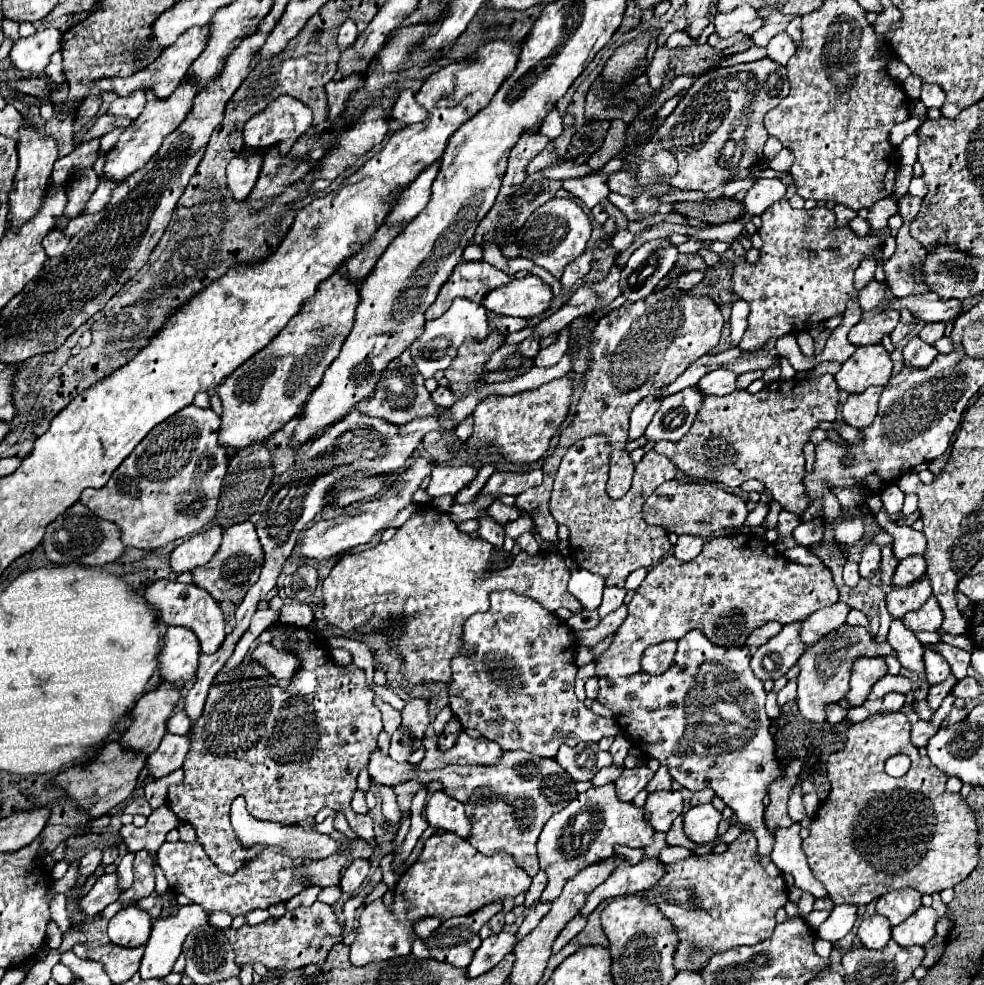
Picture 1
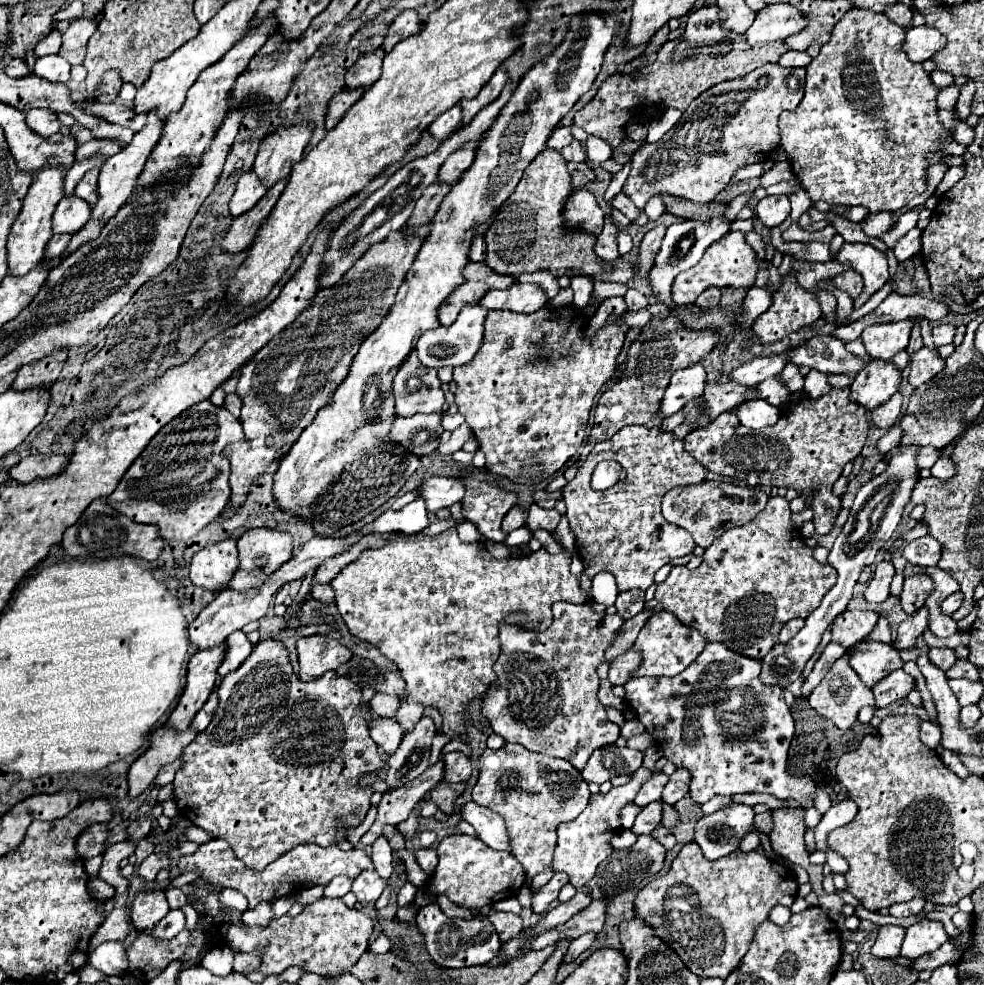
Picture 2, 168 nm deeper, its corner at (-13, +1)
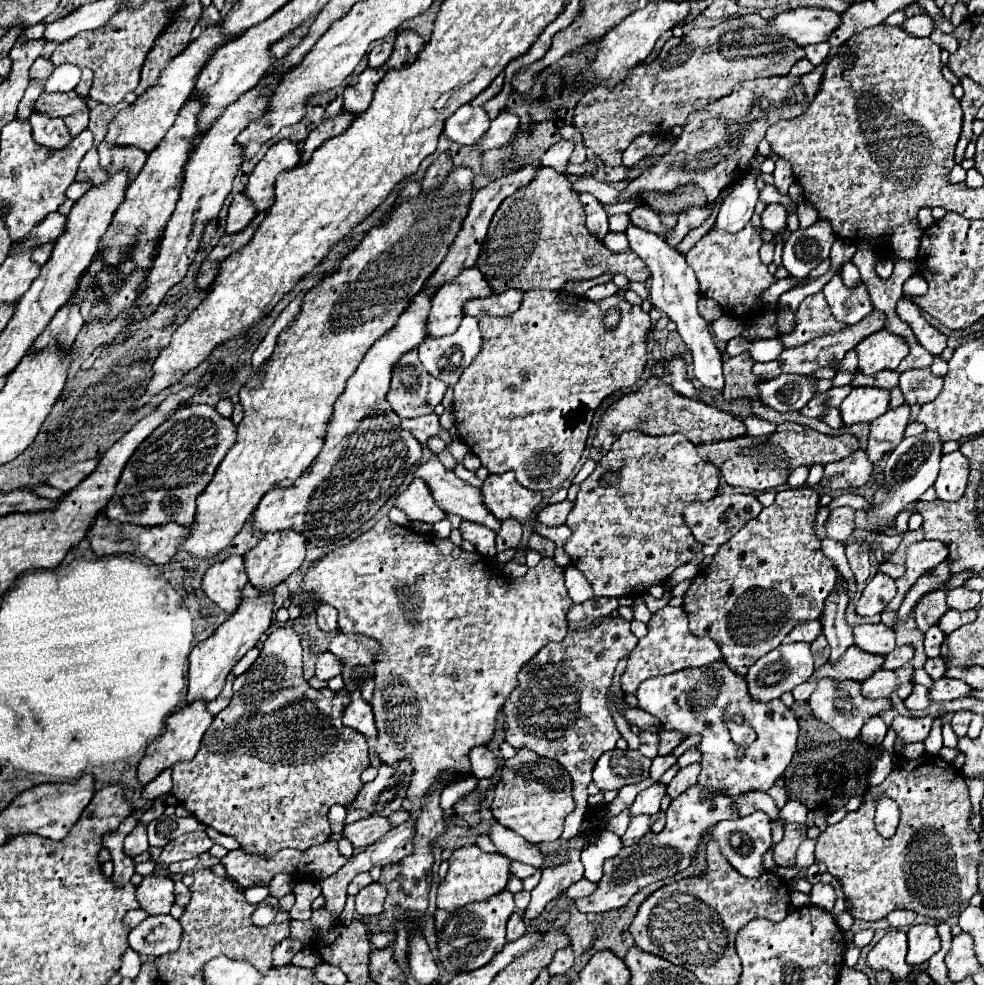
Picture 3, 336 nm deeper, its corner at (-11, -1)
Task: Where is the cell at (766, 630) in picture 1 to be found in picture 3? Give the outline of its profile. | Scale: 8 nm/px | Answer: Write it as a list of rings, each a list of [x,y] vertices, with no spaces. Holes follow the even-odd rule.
[[[805,621],[805,623],[799,623],[797,627],[791,629],[791,633],[787,635],[789,641],[805,641],[805,643],[811,643],[821,631],[821,623],[819,621]]]

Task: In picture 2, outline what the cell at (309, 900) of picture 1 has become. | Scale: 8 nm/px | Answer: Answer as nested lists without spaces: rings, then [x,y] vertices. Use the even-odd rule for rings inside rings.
[[[335,877],[329,885],[325,885],[325,897],[329,897],[329,899],[343,897],[345,893],[351,891],[351,885],[353,885],[353,879],[349,879],[349,877]]]

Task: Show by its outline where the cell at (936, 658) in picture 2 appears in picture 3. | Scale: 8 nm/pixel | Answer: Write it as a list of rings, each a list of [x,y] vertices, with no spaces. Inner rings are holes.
[[[943,657],[927,659],[927,663],[925,663],[925,671],[927,671],[933,679],[939,679],[939,677],[945,675],[945,671],[947,671],[947,663],[945,663]]]

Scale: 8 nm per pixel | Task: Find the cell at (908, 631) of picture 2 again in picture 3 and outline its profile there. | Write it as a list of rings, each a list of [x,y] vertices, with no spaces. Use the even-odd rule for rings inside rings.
[[[901,645],[901,647],[895,647],[887,657],[885,657],[885,663],[883,663],[883,667],[885,669],[891,669],[891,671],[895,671],[895,669],[899,669],[899,667],[903,667],[909,659],[913,659],[913,647],[911,645]]]

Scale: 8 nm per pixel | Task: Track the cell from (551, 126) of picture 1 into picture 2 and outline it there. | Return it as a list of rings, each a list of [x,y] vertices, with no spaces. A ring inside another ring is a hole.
[[[557,127],[557,129],[553,131],[553,135],[549,137],[549,141],[547,141],[547,147],[549,147],[549,149],[555,149],[555,151],[561,151],[561,149],[567,147],[571,141],[573,141],[573,137],[571,137],[571,127]]]

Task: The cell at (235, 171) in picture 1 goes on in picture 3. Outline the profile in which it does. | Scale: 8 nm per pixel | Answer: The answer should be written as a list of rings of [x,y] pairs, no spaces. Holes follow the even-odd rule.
[[[237,193],[233,197],[233,203],[229,207],[229,215],[227,215],[227,233],[239,233],[241,229],[245,229],[249,225],[249,221],[255,217],[257,209],[253,205],[253,201],[245,195],[245,193]]]

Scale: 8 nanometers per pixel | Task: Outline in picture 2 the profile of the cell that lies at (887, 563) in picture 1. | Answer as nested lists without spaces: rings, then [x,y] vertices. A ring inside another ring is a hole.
[[[919,575],[905,577],[905,585],[903,585],[903,591],[899,597],[903,611],[909,615],[909,613],[915,613],[917,609],[921,609],[921,605],[925,603],[925,599],[931,595],[933,589],[935,589],[935,585],[933,585],[931,577],[919,577]]]

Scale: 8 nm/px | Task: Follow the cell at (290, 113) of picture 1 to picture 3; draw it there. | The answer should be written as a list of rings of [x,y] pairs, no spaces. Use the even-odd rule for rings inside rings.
[[[283,139],[271,145],[265,157],[255,165],[253,173],[249,175],[249,183],[245,193],[253,199],[257,211],[267,211],[273,203],[275,195],[275,179],[281,171],[289,171],[301,161],[301,153],[295,143]]]

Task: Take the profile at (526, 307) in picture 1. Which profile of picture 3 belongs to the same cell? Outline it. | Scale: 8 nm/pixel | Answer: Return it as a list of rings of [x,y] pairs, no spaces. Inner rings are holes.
[[[509,289],[509,291],[497,293],[497,295],[489,295],[489,297],[469,299],[465,303],[465,315],[507,317],[507,315],[513,315],[521,307],[521,303],[523,303],[523,291],[521,289]]]

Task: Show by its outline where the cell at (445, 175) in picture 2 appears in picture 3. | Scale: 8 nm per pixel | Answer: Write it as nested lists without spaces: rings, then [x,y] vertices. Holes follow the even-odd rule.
[[[503,113],[491,123],[489,131],[479,139],[479,143],[475,147],[481,153],[487,153],[491,149],[499,149],[501,145],[511,141],[511,137],[515,135],[517,129],[519,129],[519,117],[513,113]]]

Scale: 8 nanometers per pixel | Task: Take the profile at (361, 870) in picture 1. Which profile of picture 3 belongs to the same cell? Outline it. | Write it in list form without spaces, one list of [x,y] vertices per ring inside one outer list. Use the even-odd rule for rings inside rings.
[[[371,883],[363,887],[355,895],[355,907],[359,915],[379,915],[383,911],[383,901],[385,901],[385,887],[381,883]]]

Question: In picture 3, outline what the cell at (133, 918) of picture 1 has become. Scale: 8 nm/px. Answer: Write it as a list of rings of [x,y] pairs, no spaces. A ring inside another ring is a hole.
[[[165,873],[143,877],[141,885],[137,887],[139,909],[147,911],[149,915],[169,913],[173,901],[175,901],[173,879],[169,875],[165,875]]]

